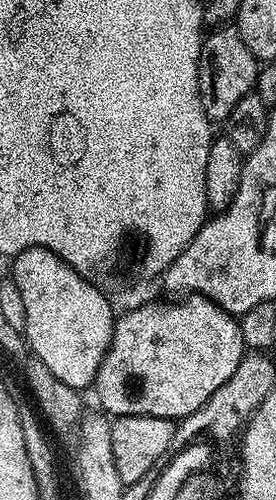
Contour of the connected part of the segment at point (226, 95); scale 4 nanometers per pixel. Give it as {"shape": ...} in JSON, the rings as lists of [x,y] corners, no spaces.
{"shape":[[[225,24],[211,31],[200,43],[200,63],[198,64],[198,88],[202,108],[209,120],[227,120],[234,106],[256,89],[258,60],[246,48],[235,25]]]}

